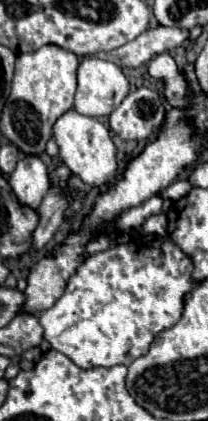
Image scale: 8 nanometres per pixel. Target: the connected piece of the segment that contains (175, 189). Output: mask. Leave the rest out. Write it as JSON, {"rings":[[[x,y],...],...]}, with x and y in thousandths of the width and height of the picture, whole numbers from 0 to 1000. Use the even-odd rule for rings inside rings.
{"rings":[[[851,428],[851,432],[832,432],[813,447],[784,451],[784,470],[813,470],[813,475],[841,480],[841,475],[880,470],[909,451],[918,451],[918,437],[909,437],[899,428]]]}

